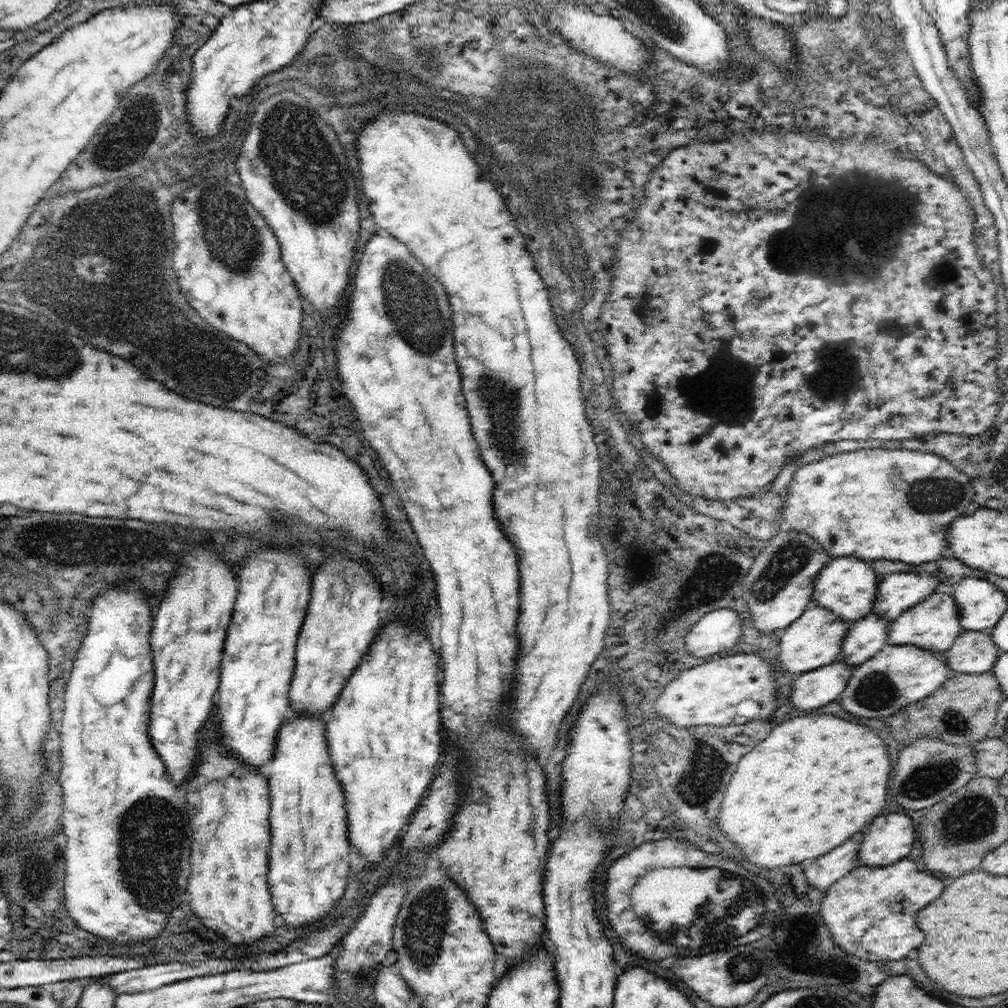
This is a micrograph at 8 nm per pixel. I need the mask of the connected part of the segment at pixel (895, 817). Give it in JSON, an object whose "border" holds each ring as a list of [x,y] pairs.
{"border":[[[901,813],[878,816],[861,838],[858,862],[866,866],[888,866],[910,854],[914,837],[912,819]]]}

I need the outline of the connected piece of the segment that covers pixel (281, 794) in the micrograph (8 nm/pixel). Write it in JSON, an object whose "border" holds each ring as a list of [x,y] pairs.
{"border":[[[294,713],[280,727],[274,756],[265,764],[263,775],[270,791],[269,823],[271,824],[270,862],[267,881],[278,921],[286,928],[298,928],[327,917],[344,896],[348,883],[350,857],[346,797],[328,754],[322,716]]]}

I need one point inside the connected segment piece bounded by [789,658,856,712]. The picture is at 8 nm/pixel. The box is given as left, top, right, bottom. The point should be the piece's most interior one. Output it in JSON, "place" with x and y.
{"place":[812,689]}

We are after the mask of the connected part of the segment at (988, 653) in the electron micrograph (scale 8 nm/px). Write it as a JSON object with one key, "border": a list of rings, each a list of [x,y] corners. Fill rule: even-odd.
{"border":[[[962,631],[945,651],[948,666],[956,673],[969,675],[992,671],[1000,654],[990,631]]]}

